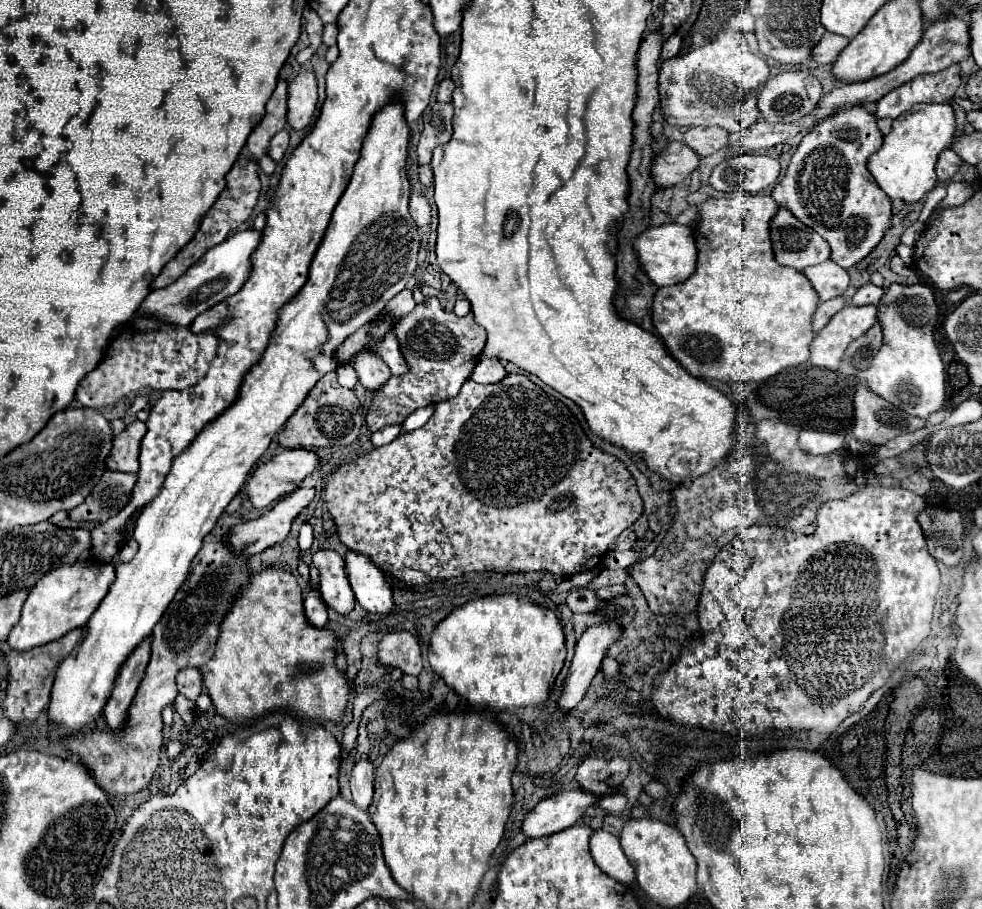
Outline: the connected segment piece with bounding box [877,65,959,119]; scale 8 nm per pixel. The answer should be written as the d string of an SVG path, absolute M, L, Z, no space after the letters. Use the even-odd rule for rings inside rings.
M951 65L933 75L919 75L881 97L881 101L877 101L877 117L895 119L917 103L949 103L957 89L959 65Z

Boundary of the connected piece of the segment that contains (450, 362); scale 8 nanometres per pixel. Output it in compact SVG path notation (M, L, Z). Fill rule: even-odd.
M427 297L427 301L417 305L413 313L399 319L395 333L411 369L403 377L391 377L379 391L373 393L367 413L367 427L371 431L379 431L387 425L401 425L413 411L457 397L485 347L485 329L475 323L473 313L465 317L447 313L437 297Z

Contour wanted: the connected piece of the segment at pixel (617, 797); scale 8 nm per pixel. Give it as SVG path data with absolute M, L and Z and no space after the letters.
M619 792L601 797L601 805L603 805L605 809L611 809L611 811L619 811L619 809L625 808L625 804L627 804L627 798Z

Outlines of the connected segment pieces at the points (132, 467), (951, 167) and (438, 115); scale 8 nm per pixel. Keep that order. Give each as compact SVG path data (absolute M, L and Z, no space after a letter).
M133 421L121 435L113 439L113 449L111 455L107 457L107 467L125 473L137 473L141 437L145 437L145 423Z
M945 149L941 151L939 155L939 161L937 161L937 167L935 167L935 173L941 181L949 181L953 179L957 173L959 173L959 167L961 167L961 157L957 157L957 153L953 153L951 149Z
M435 103L425 113L425 129L421 133L419 145L417 145L417 163L429 165L433 149L437 145L445 145L451 137L451 117L453 117L453 105L451 103Z

